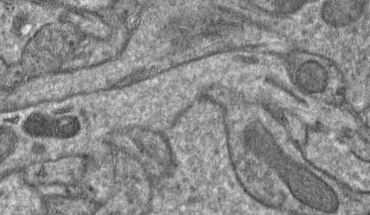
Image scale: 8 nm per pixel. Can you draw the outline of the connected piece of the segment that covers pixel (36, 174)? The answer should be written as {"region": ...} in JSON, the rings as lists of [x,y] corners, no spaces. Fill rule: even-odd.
{"region":[[[67,156],[55,161],[37,162],[23,169],[25,181],[34,187],[42,184],[79,185],[86,168],[86,158]]]}

